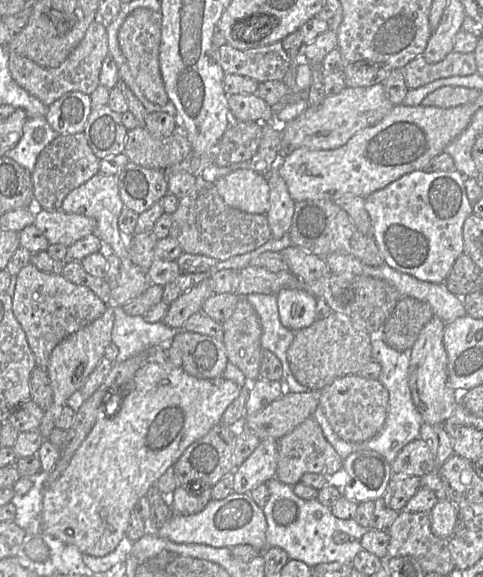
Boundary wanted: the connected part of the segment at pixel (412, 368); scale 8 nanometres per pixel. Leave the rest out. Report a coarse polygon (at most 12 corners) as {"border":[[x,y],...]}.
{"border":[[433,316],[409,350],[423,423],[444,424],[460,395],[447,382],[445,325]]}

